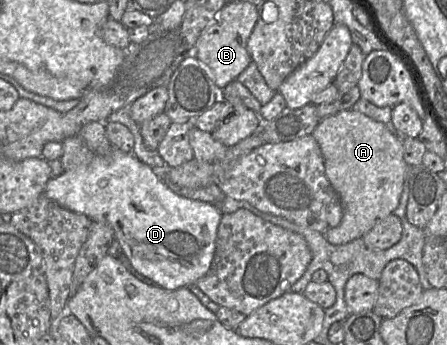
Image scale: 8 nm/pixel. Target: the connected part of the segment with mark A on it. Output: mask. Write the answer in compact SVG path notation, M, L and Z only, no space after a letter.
M353 109L339 111L320 120L311 135L321 149L326 176L340 197L343 208L340 224L326 231L324 236L333 245L343 245L362 238L379 221L392 214L399 205L408 170L408 164L404 160L403 139L392 134L384 123Z

